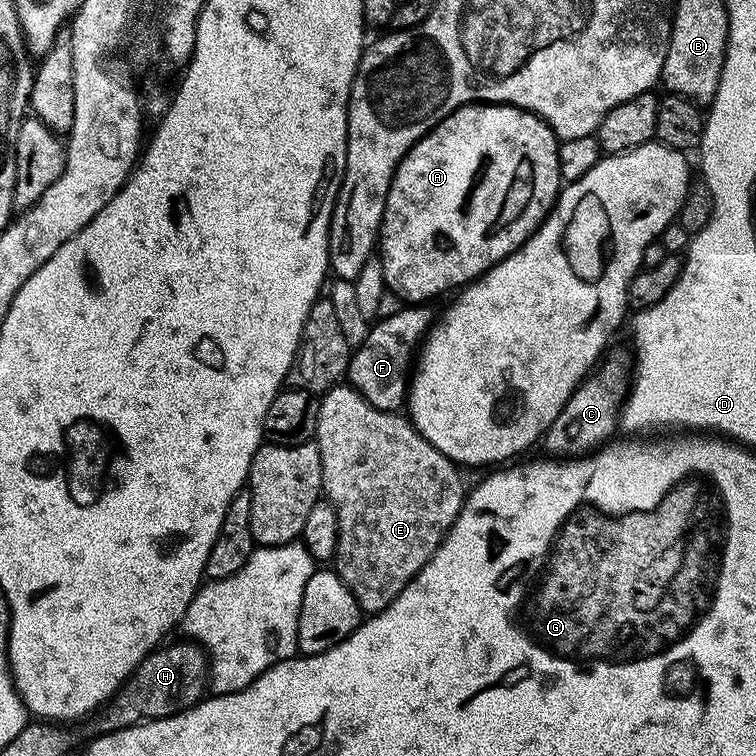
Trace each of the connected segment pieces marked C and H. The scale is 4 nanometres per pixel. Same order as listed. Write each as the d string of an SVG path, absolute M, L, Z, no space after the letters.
M610 356L576 389L576 393L566 402L562 414L558 414L558 418L554 418L554 422L544 431L542 445L548 451L545 453L567 454L575 458L591 453L613 439L612 431L617 431L618 428L620 409L628 394L634 364L631 359Z
M165 643L148 655L133 670L132 677L112 695L112 699L83 721L82 727L88 738L126 730L135 724L144 724L147 720L176 716L205 699L206 689L210 684L210 661L199 644L183 643Z

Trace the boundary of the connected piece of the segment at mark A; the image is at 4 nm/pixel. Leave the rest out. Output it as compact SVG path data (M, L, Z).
M477 102L465 104L463 108L455 108L442 122L433 126L400 160L394 178L390 182L390 190L386 198L386 210L380 223L378 237L378 259L384 271L384 287L387 291L399 296L404 302L432 302L435 296L448 292L451 288L463 289L477 281L495 264L501 264L512 252L522 247L533 232L543 224L544 219L552 211L561 191L562 181L558 170L558 138L552 128L541 116L527 112L524 108L514 108L510 104L490 104Z

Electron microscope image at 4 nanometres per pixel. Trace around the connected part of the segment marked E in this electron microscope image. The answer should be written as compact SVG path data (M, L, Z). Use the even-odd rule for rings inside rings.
M347 382L335 384L319 397L319 401L318 426L314 442L318 446L322 458L322 482L324 483L322 492L338 514L338 550L334 561L334 571L342 578L342 582L346 582L350 594L354 594L361 613L375 614L386 606L390 606L390 602L394 602L394 598L398 598L398 594L402 594L404 587L415 578L422 570L422 566L426 566L426 562L430 562L432 555L439 550L441 542L454 526L454 522L462 510L466 487L464 488L464 480L460 477L461 469L453 464L450 458L443 456L437 448L430 446L430 442L426 442L426 438L422 438L422 434L412 425L412 421L407 415L400 412L383 412L370 406L370 402L366 402L362 393Z

